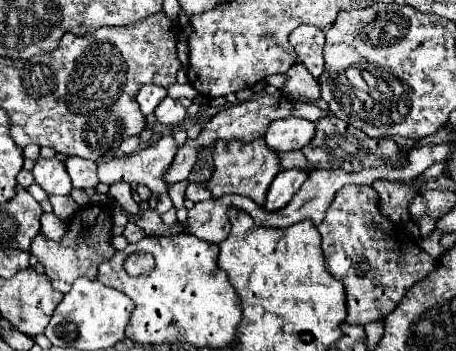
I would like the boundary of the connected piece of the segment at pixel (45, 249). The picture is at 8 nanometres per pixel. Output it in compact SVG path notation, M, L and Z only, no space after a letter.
M90 205L80 209L68 227L68 233L62 241L50 241L44 235L36 235L32 241L30 253L38 257L38 261L46 267L46 275L52 281L52 287L60 293L66 293L72 287L72 281L78 277L96 279L96 267L108 261L114 255L114 247L110 245L112 235L112 217L110 211L102 209L102 205Z

